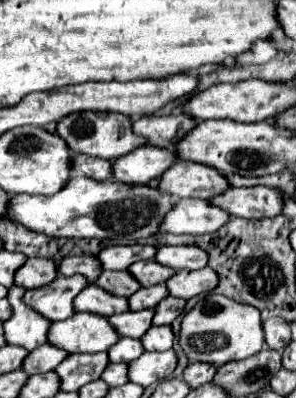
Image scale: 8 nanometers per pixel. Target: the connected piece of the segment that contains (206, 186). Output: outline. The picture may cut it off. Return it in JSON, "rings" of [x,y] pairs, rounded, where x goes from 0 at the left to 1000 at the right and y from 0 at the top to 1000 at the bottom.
{"rings":[[[598,402],[551,442],[544,442],[544,477],[571,482],[591,503],[611,497],[720,497],[747,482],[767,482],[774,452],[733,422],[706,422],[666,407]]]}

